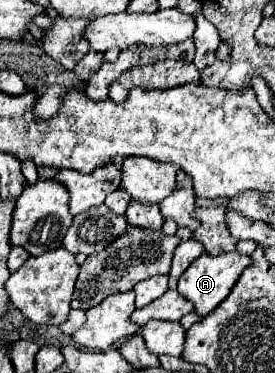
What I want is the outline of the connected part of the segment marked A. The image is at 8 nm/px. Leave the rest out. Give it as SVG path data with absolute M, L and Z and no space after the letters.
M225 252L219 256L209 256L203 254L199 260L195 260L179 278L177 284L177 292L183 298L189 298L189 302L193 302L195 306L195 314L199 316L207 316L211 310L217 308L217 304L231 292L233 284L237 282L237 278L241 276L241 272L251 264L249 256L243 256L239 252Z

